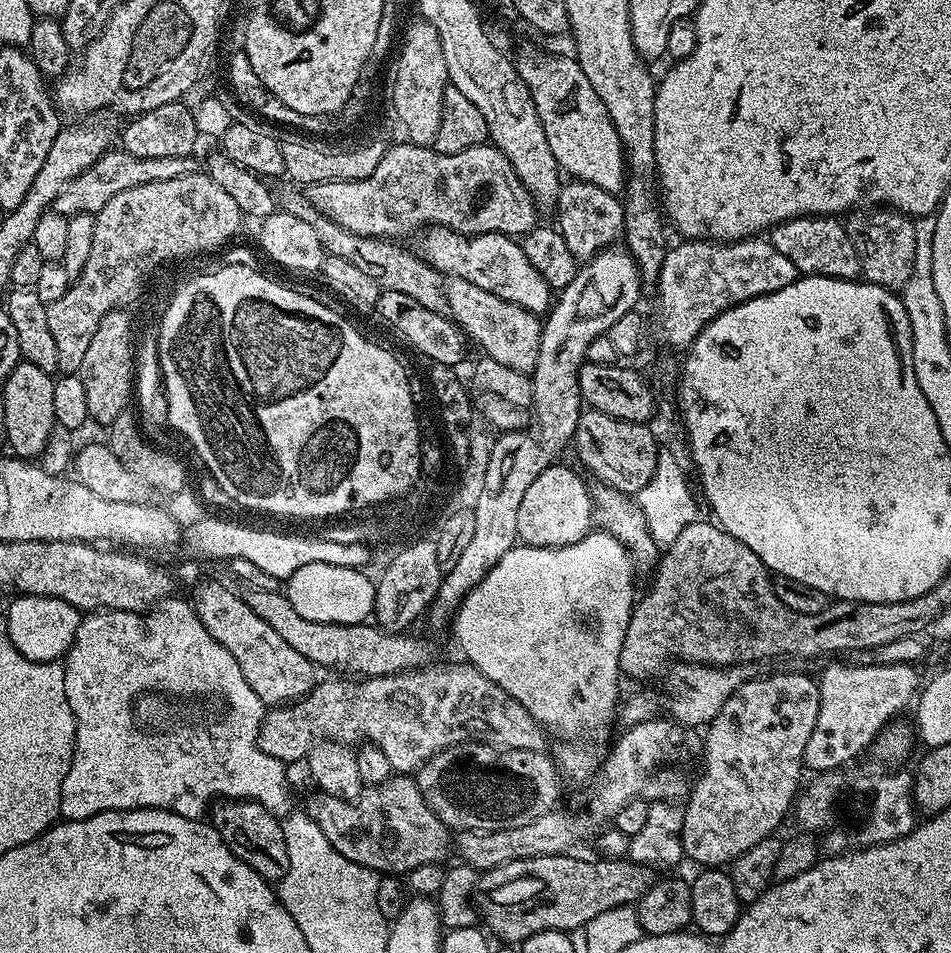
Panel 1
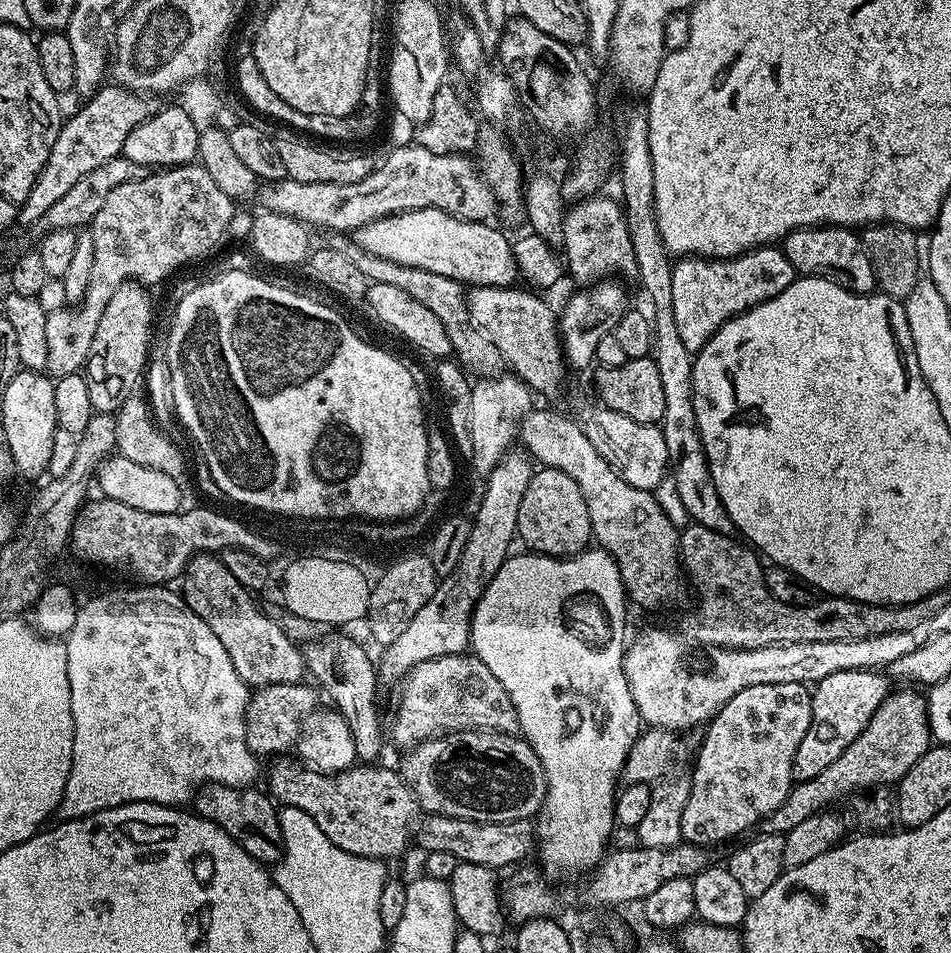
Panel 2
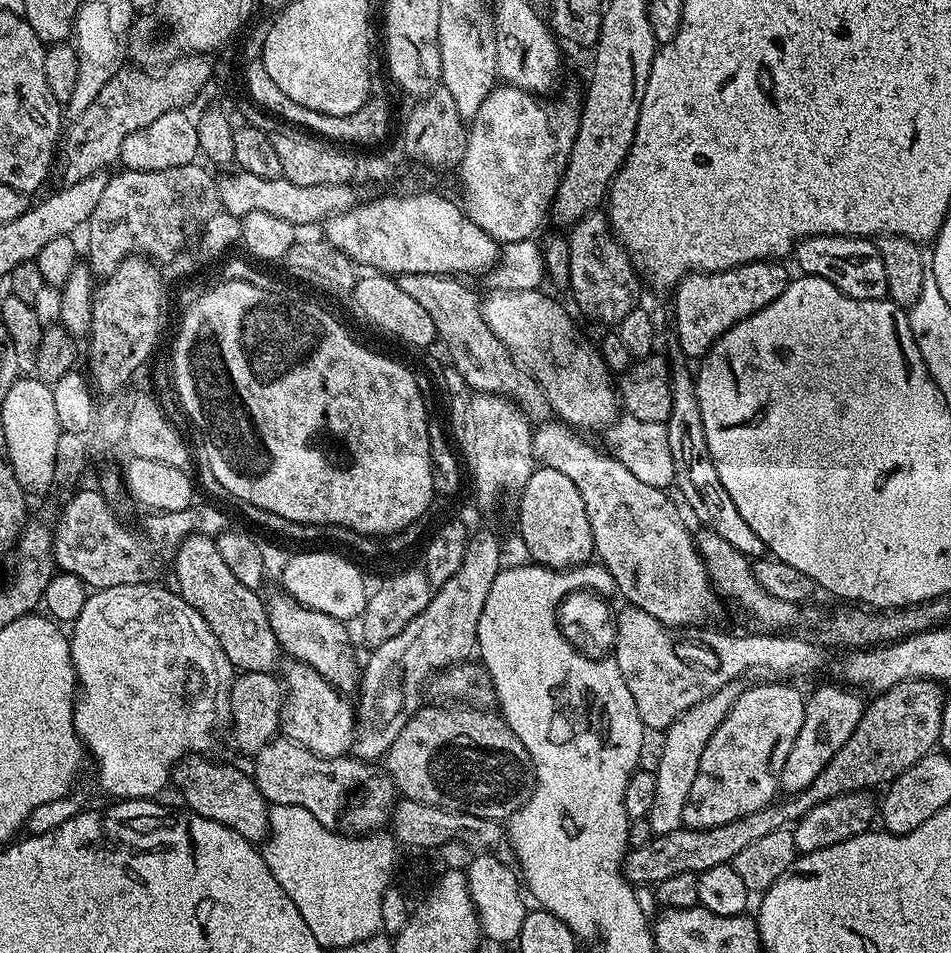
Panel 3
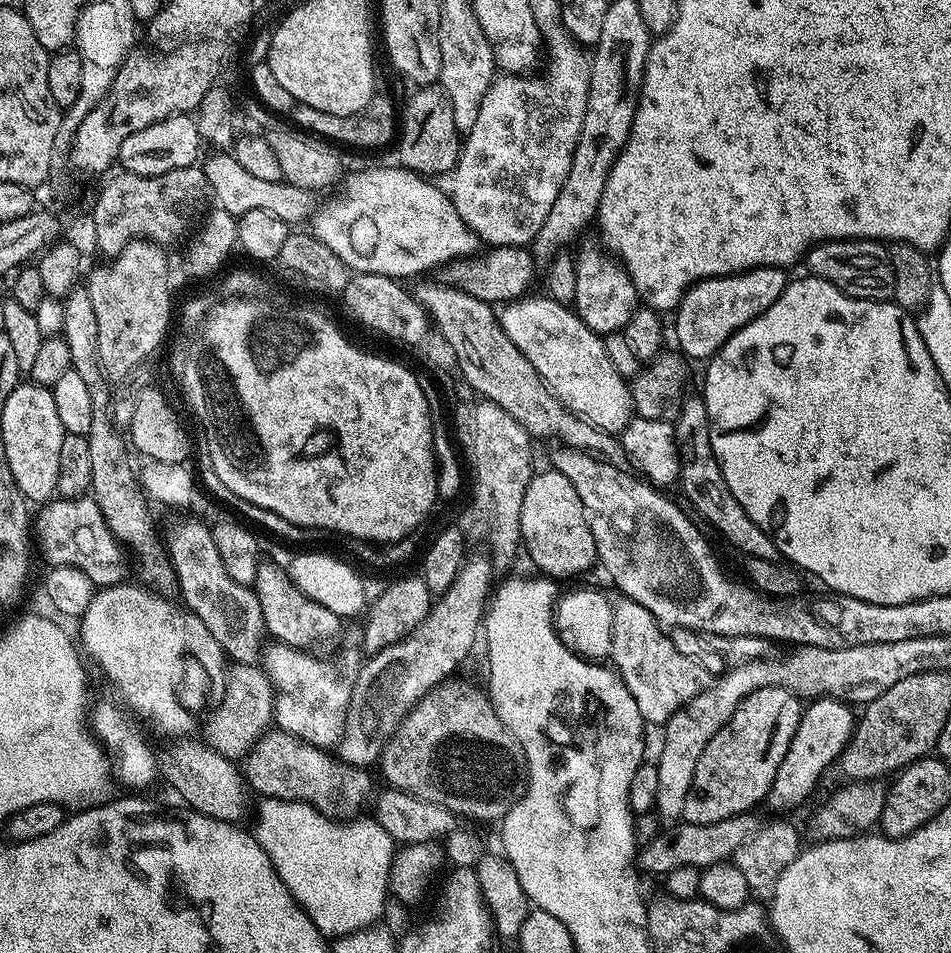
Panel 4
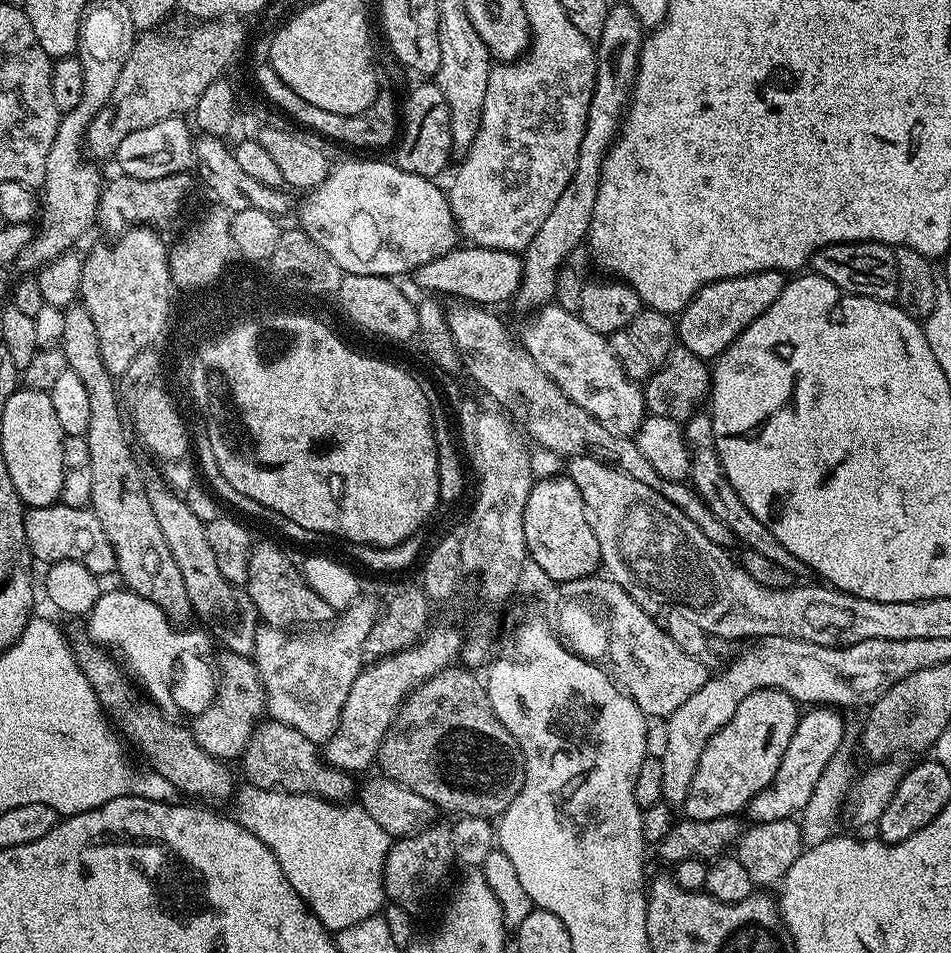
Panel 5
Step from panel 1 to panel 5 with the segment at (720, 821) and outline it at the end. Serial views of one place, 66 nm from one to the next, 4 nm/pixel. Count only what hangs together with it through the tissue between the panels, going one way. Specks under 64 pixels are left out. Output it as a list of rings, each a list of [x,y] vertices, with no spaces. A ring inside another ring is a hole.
[[[777,688],[754,690],[738,702],[734,718],[706,742],[694,782],[690,782],[688,797],[683,802],[683,815],[690,820],[713,820],[723,816],[736,816],[747,809],[756,794],[775,778],[778,762],[794,738],[798,705],[790,694]]]

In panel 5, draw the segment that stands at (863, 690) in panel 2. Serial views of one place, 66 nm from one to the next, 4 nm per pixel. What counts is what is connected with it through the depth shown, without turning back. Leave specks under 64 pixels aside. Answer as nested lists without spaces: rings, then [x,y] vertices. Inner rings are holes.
[[[812,706],[805,712],[808,713],[805,716],[803,713],[796,721],[794,738],[790,738],[782,762],[778,762],[775,778],[748,804],[746,816],[752,824],[799,817],[806,802],[810,802],[810,794],[814,794],[814,786],[818,786],[818,778],[822,778],[822,770],[826,770],[829,762],[843,749],[840,747],[844,744],[844,720],[835,707]]]

